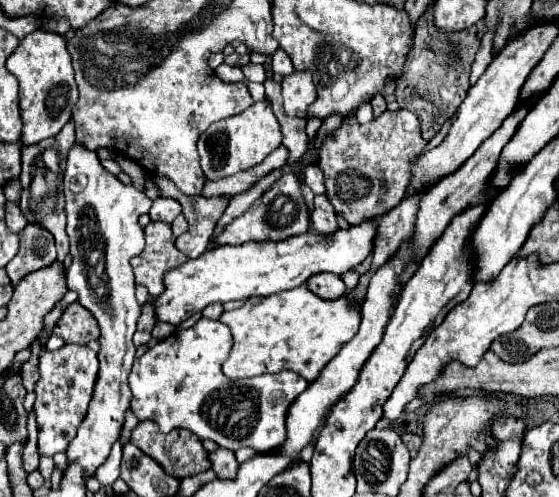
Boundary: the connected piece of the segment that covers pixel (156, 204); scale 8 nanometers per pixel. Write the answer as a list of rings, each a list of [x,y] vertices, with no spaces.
[[[159,197],[153,201],[153,207],[149,211],[151,221],[163,221],[163,223],[173,223],[173,219],[181,213],[181,205],[175,199],[165,199]]]

